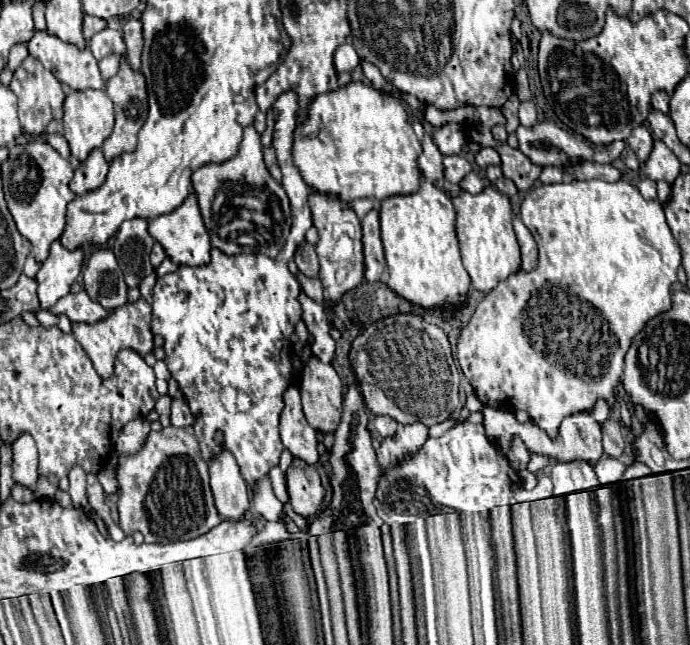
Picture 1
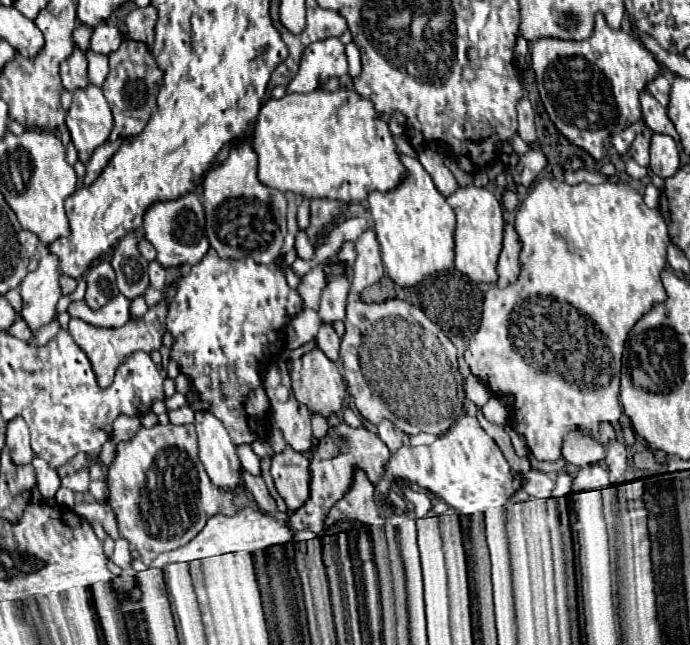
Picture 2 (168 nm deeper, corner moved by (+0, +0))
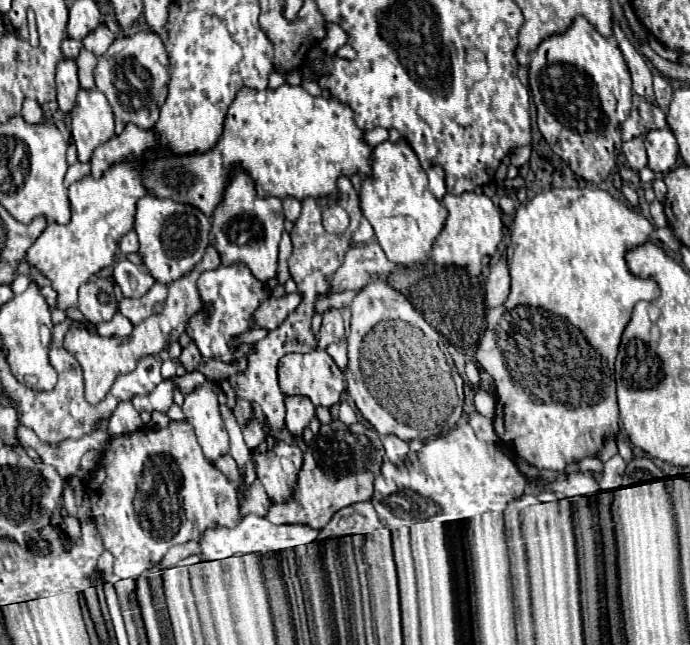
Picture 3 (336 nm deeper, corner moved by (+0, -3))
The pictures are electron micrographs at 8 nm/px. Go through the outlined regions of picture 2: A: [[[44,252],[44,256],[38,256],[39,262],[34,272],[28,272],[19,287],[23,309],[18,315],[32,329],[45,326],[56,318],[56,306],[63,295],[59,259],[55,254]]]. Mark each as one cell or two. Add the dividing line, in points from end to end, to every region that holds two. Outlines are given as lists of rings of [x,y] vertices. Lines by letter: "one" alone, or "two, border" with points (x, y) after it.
A: one

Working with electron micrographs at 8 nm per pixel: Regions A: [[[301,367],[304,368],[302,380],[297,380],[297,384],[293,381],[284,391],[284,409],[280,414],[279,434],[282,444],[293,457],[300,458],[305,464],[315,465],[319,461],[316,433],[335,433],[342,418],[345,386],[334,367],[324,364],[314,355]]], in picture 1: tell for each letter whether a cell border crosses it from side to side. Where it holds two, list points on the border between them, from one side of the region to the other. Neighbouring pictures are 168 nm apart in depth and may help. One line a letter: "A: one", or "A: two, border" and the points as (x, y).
A: two, border (297, 383), (304, 417), (317, 431)

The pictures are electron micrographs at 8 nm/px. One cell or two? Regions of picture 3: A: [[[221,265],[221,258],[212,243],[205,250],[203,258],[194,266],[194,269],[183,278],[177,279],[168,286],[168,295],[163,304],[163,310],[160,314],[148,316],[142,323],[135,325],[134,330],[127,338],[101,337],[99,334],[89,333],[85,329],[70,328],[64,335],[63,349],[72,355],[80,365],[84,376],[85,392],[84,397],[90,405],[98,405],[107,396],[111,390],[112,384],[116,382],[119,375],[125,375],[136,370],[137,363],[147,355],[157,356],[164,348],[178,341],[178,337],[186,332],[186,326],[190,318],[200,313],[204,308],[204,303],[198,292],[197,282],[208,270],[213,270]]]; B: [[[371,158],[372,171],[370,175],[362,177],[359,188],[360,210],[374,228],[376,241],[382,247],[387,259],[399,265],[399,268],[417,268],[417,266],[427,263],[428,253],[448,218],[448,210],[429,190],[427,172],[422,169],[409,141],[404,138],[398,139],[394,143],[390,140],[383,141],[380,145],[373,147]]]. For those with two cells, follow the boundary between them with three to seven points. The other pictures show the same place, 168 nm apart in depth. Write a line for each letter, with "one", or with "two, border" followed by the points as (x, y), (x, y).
A: one
B: one

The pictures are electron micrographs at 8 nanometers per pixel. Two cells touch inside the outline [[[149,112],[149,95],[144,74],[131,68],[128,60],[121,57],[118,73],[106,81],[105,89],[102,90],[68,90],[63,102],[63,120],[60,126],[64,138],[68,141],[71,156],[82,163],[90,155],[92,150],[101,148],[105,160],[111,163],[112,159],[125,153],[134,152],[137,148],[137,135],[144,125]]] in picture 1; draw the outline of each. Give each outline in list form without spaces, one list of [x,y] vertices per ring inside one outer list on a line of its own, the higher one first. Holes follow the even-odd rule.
[[[121,57],[118,73],[106,81],[105,92],[114,105],[115,126],[112,134],[102,145],[101,152],[104,153],[105,160],[111,163],[112,159],[136,150],[138,132],[148,117],[149,95],[144,74],[132,69],[125,57]]]
[[[105,89],[68,90],[63,102],[63,120],[60,126],[64,138],[68,141],[71,156],[82,163],[92,150],[104,145],[115,126],[114,105]]]

